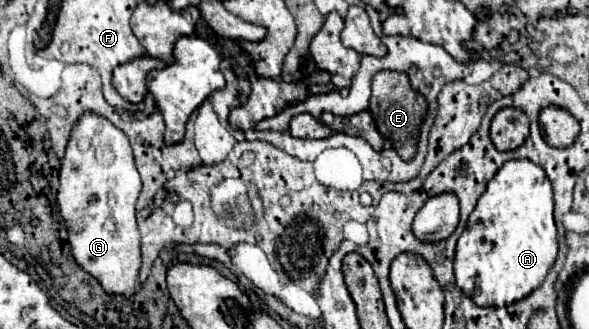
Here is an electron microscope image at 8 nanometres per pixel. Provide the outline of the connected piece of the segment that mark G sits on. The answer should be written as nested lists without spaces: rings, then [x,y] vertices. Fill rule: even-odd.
[[[86,113],[72,129],[66,155],[60,167],[58,209],[68,227],[68,241],[76,263],[88,271],[104,287],[108,295],[130,297],[138,291],[138,273],[142,265],[140,231],[136,223],[136,199],[142,191],[142,179],[134,163],[132,147],[124,131],[114,127],[108,119]]]

